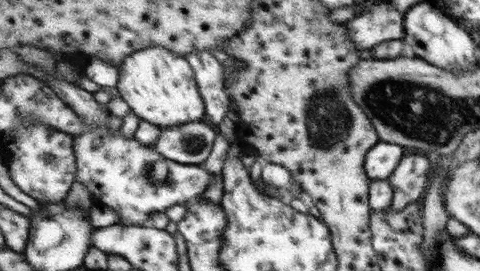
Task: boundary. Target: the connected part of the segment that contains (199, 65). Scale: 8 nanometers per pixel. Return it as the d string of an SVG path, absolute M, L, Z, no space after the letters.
M194 51L186 55L193 65L197 83L206 103L206 118L220 126L231 111L231 98L228 93L225 66L208 53Z

